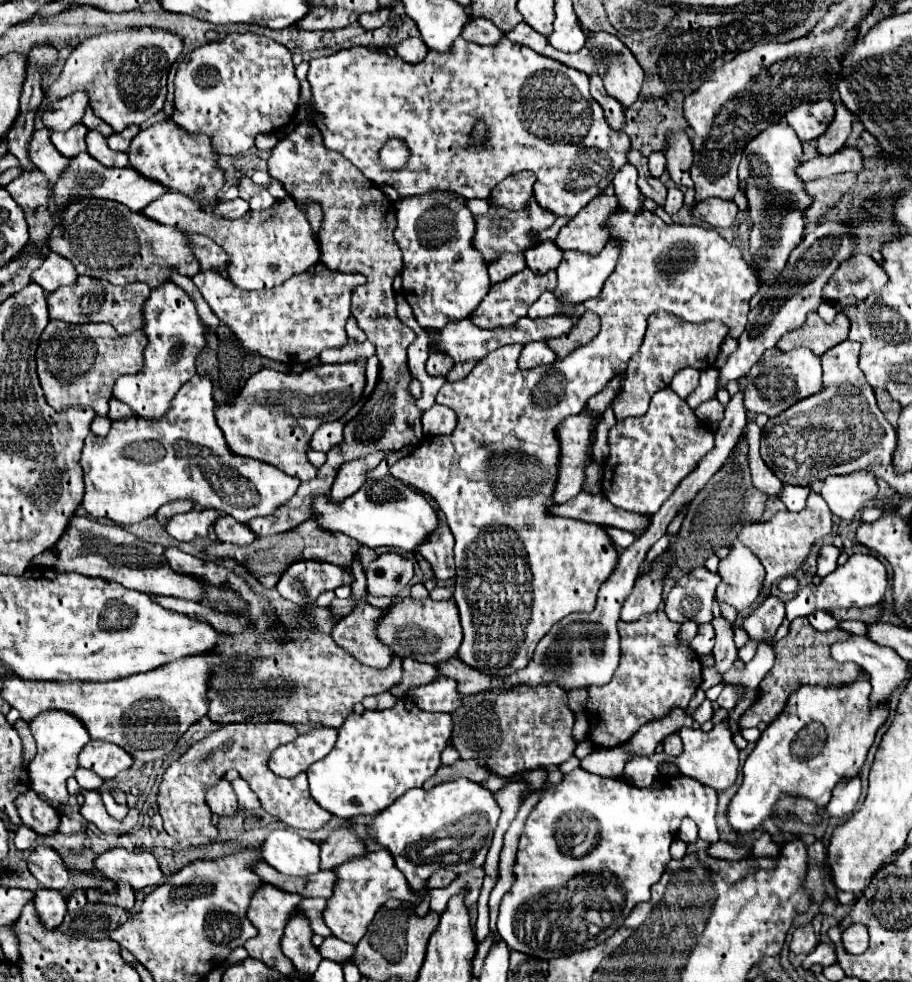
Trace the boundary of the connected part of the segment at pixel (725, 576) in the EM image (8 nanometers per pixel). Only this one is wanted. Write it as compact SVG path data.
M734 538L728 556L720 560L718 574L722 582L716 590L716 598L732 604L738 614L746 614L758 600L764 582L764 566L760 566L754 554Z

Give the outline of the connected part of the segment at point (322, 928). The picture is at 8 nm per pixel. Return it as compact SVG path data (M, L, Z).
M302 898L298 908L293 912L293 915L298 912L303 912L304 916L310 920L310 926L312 926L312 932L314 934L320 934L320 936L330 936L330 928L324 924L322 920L322 908L326 906L326 900L322 898Z

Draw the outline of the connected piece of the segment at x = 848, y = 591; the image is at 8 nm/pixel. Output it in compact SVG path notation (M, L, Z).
M852 554L846 564L838 566L832 574L822 578L818 588L814 584L806 584L796 592L796 596L786 602L786 620L794 620L798 616L808 616L816 610L830 610L830 608L868 608L876 606L888 588L888 572L886 566L872 554Z

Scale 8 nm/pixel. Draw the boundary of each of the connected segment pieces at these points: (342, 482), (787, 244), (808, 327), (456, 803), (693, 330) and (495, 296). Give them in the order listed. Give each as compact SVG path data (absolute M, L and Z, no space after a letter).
M394 450L390 452L376 452L376 454L368 454L368 458L356 458L352 462L346 462L344 466L340 466L336 480L332 484L332 500L340 502L348 496L352 496L354 492L360 490L360 486L366 482L370 470L374 470L388 454L394 454Z
M788 124L768 126L744 148L738 176L748 184L746 196L750 202L750 252L754 256L754 268L760 274L762 284L770 284L786 266L790 252L802 242L804 232L804 208L812 198L804 192L804 182L794 174L800 164L802 144L796 132Z
M816 312L808 314L808 320L804 322L804 326L800 330L792 330L788 334L784 334L778 340L778 348L782 348L784 352L794 350L798 346L806 346L810 348L814 354L822 356L826 350L830 350L832 346L844 342L848 338L848 318L840 312L832 324L826 324Z
M458 778L430 790L408 790L408 794L396 798L388 810L382 810L368 824L368 836L394 856L394 864L406 876L408 884L426 890L426 880L440 868L464 874L482 866L498 818L500 808L494 794L476 782Z
M664 312L652 314L652 318L648 318L648 330L644 342L640 350L630 358L628 370L624 372L622 390L612 400L616 420L624 420L628 416L644 416L652 394L656 394L656 390L666 388L678 370L686 366L696 370L712 368L726 334L728 326L716 320L694 324L694 322L680 322L680 318L672 318L672 314Z
M528 268L514 274L512 278L492 286L492 290L486 294L486 298L480 302L480 306L472 312L472 322L478 328L500 328L500 326L512 326L518 318L526 316L526 310L540 298L542 292L552 292L556 288L556 272L548 272L544 276L532 274Z

